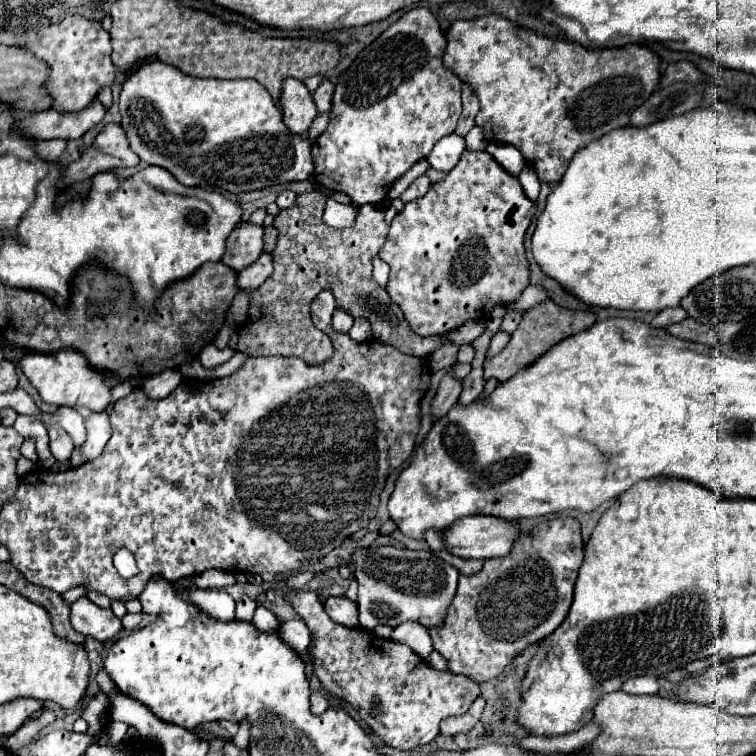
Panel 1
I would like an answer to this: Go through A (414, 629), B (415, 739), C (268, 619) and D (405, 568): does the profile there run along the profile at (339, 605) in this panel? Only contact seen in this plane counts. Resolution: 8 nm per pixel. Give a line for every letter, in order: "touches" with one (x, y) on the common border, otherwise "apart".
A: apart
B: touches (334, 620)
C: apart
D: touches (357, 613)

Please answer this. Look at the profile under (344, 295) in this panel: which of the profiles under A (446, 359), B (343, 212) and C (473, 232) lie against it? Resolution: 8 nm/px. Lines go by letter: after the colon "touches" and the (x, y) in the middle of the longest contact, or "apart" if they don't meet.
A: touches (437, 349)
B: touches (337, 227)
C: touches (406, 318)

